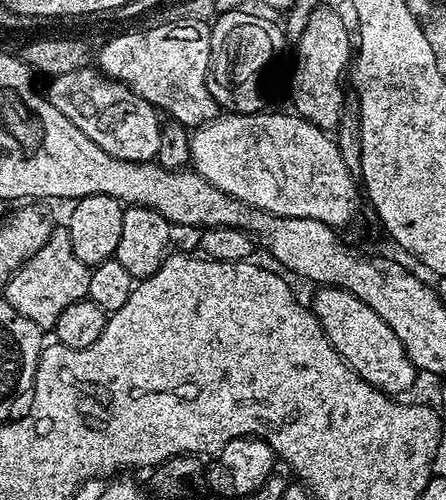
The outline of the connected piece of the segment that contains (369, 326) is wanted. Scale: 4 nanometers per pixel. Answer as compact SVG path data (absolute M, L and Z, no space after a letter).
M320 286L315 289L316 297L310 303L310 311L320 324L324 337L331 342L334 350L348 364L353 372L385 394L404 392L418 377L418 370L410 362L398 334L378 318L362 298L350 294L344 288Z

